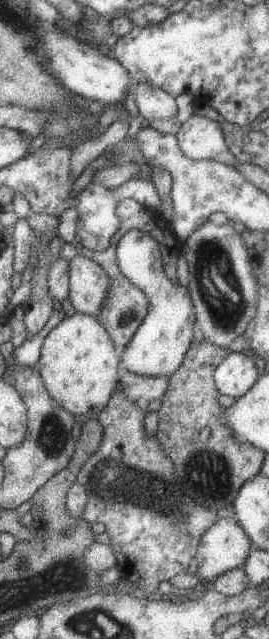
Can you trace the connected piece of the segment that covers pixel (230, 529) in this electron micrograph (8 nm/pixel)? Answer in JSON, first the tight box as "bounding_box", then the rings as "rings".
{"bounding_box":[197,518,253,588],"rings":[[[235,518],[218,520],[203,534],[197,550],[199,587],[206,588],[224,573],[244,567],[253,550]]]}

